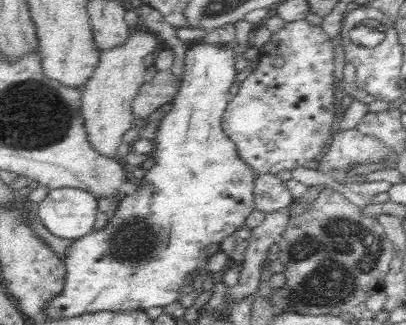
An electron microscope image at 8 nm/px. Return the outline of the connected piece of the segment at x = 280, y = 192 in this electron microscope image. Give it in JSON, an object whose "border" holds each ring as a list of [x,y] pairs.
{"border":[[[277,175],[257,177],[253,193],[255,209],[266,214],[288,208],[293,201],[287,183]]]}

